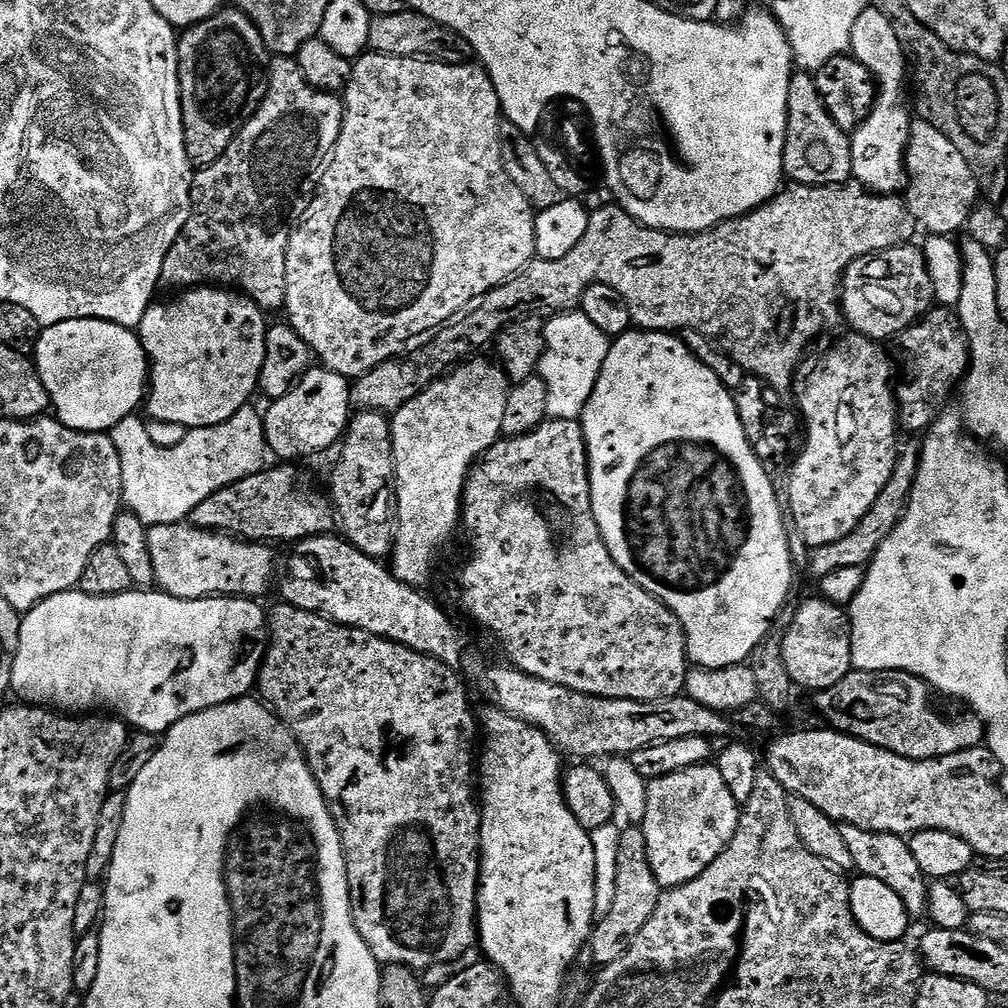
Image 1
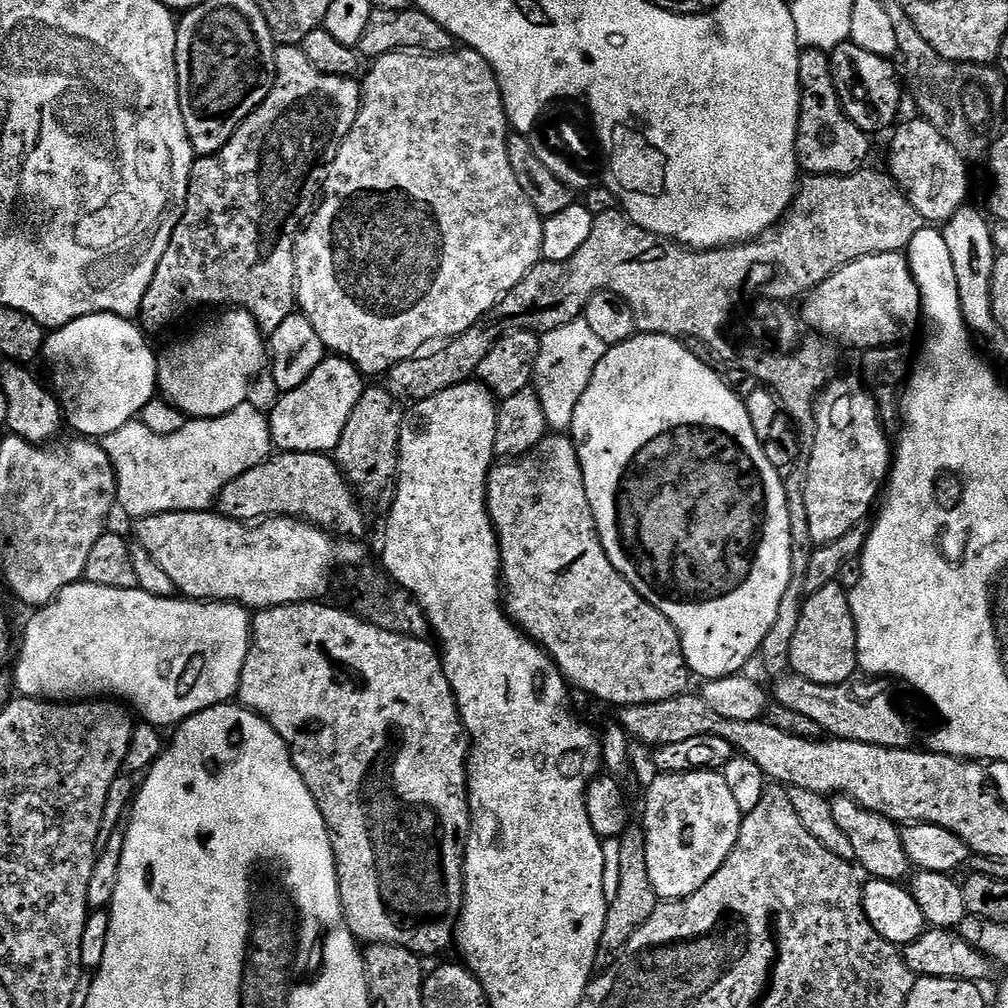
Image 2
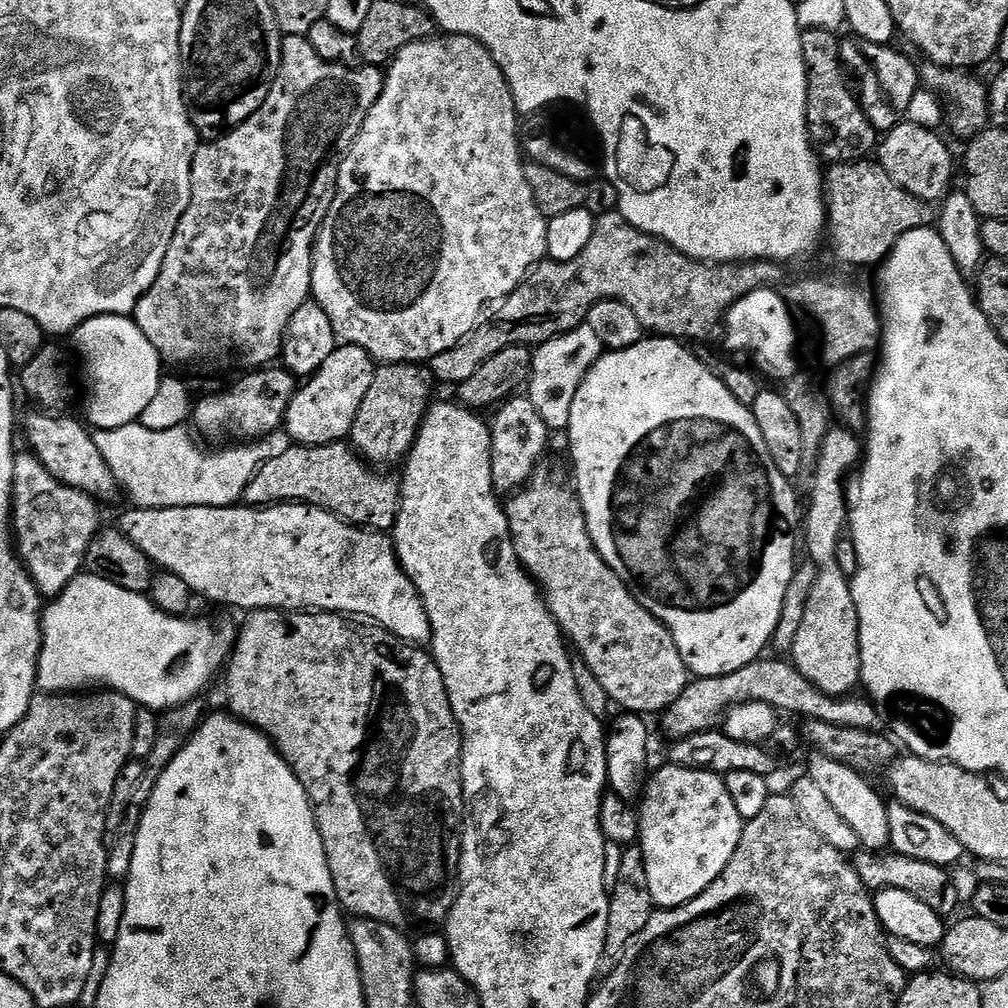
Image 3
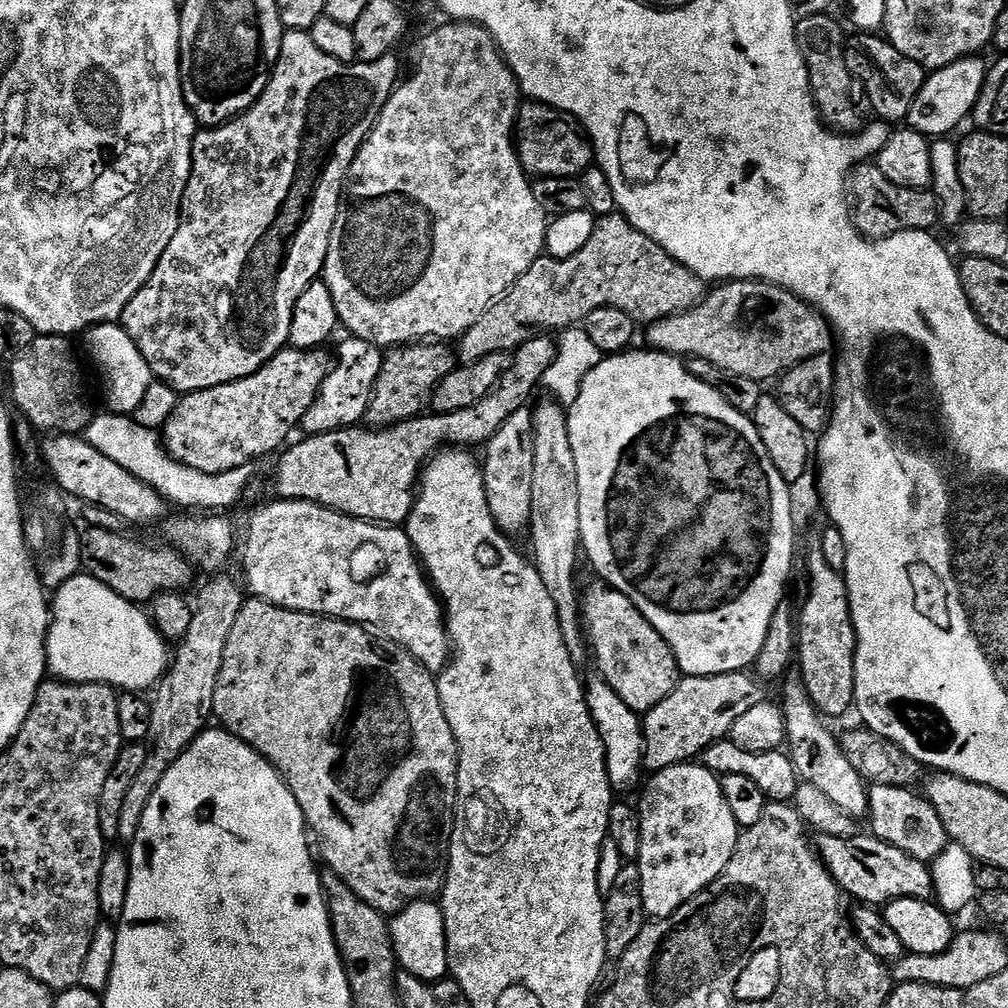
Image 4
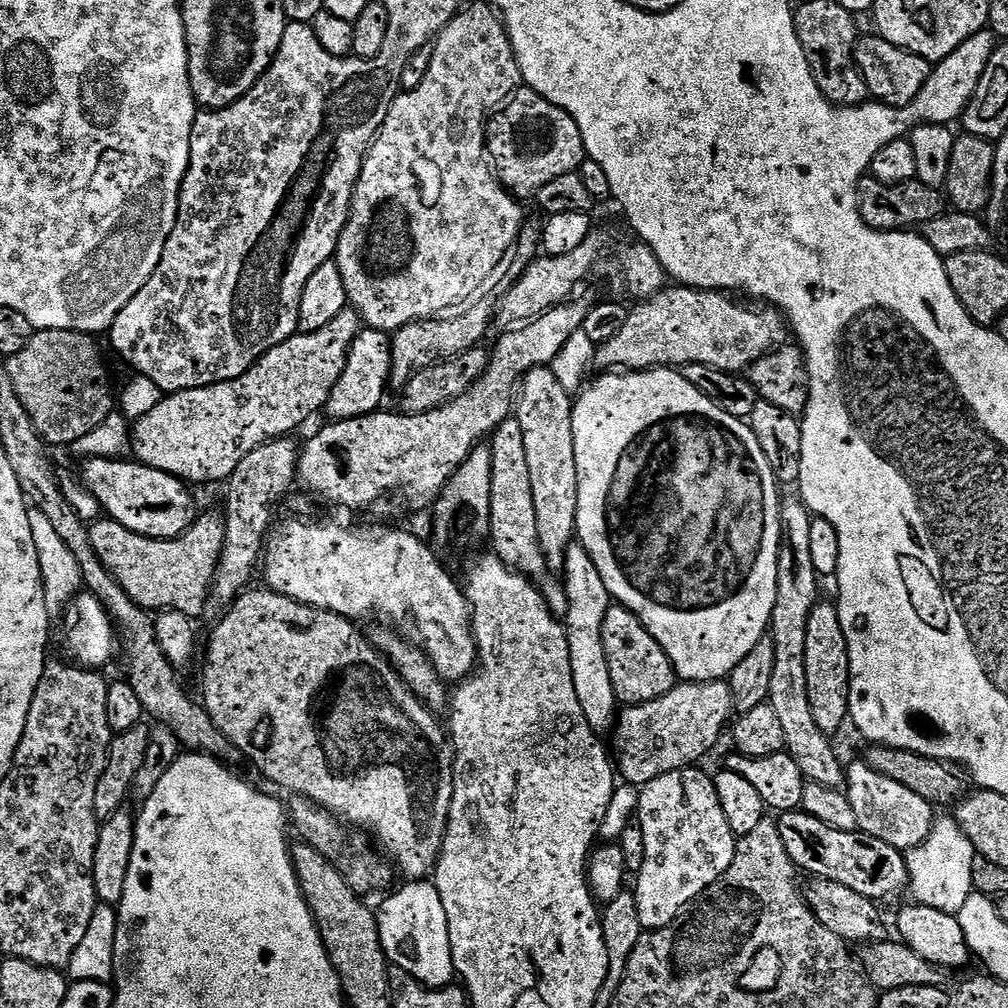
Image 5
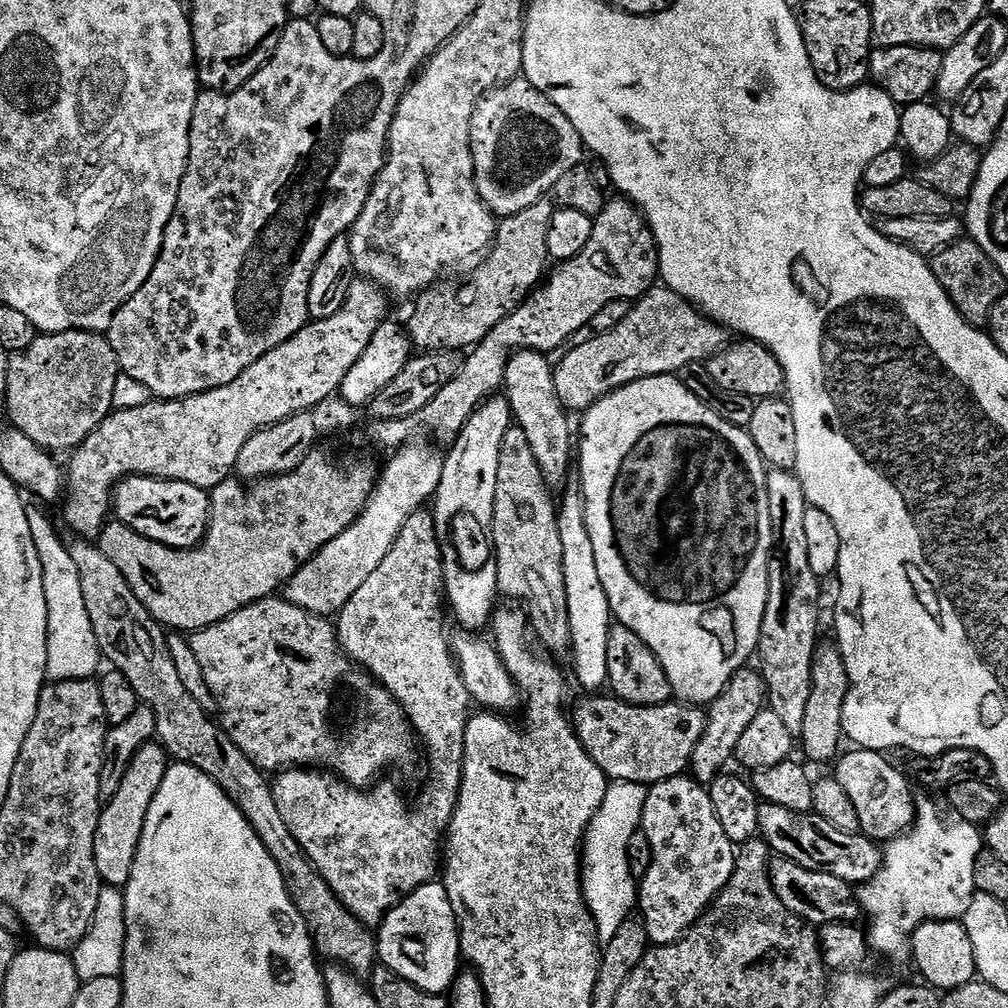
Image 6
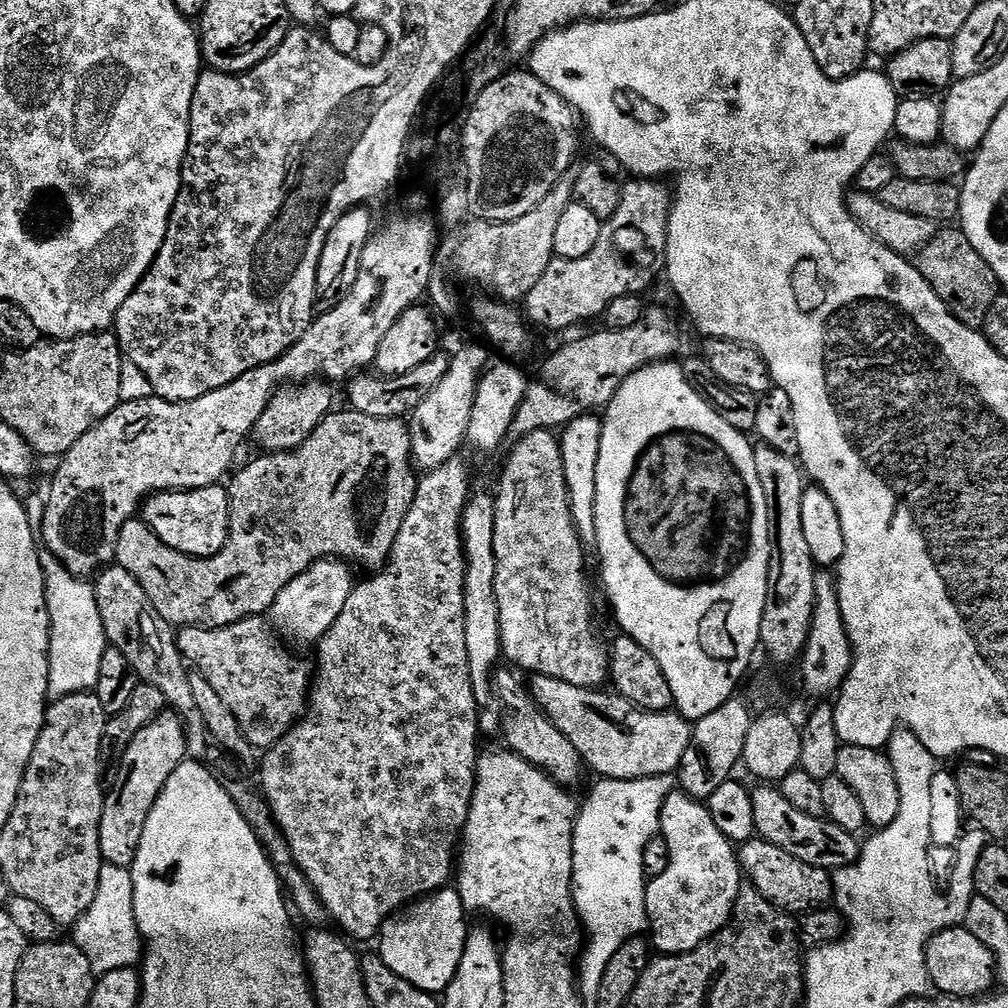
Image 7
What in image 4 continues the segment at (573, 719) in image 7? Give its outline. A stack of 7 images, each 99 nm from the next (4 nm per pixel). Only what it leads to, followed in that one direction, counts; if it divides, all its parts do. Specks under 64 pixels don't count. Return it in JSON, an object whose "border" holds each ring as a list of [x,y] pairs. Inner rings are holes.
{"border":[[[748,670],[681,679],[658,706],[643,713],[644,768],[653,773],[675,764],[687,764],[695,761],[706,746],[731,737],[734,722],[738,722],[746,710],[765,703],[763,687],[765,685]]]}

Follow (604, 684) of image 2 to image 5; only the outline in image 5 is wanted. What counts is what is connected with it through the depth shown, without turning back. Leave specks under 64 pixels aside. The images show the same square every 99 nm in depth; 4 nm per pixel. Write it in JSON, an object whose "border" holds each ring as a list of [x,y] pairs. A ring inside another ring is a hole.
{"border":[[[623,606],[609,608],[602,622],[602,646],[606,650],[606,666],[610,666],[610,682],[614,682],[614,694],[621,705],[654,702],[654,698],[662,698],[676,687],[678,677],[666,650],[658,646],[650,630],[642,626],[630,609]]]}

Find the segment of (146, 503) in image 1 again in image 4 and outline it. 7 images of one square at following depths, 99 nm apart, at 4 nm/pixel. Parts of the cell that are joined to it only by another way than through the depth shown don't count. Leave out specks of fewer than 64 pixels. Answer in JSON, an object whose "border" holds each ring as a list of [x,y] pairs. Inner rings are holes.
{"border":[[[102,412],[102,415],[95,415],[84,431],[84,438],[100,454],[158,490],[169,505],[176,507],[177,504],[180,510],[228,510],[224,508],[232,508],[240,499],[245,499],[248,486],[254,480],[251,467],[226,470],[222,474],[202,474],[202,470],[178,462],[165,451],[155,429],[143,427],[126,414]]]}

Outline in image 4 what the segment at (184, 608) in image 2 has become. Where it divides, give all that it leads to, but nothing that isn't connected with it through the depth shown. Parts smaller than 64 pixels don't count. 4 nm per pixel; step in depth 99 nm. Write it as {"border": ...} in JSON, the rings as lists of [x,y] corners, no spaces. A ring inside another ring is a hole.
{"border":[[[78,574],[74,578],[70,578],[62,587],[55,589],[54,599],[50,604],[50,623],[48,625],[48,667],[47,671],[51,673],[55,679],[63,680],[66,684],[110,684],[117,690],[124,692],[134,692],[137,694],[147,693],[149,690],[155,689],[163,680],[164,675],[170,668],[170,652],[168,656],[169,641],[164,639],[164,635],[157,630],[156,625],[152,623],[151,615],[141,605],[132,603],[131,600],[122,598],[114,590],[110,590],[110,586],[106,586],[102,582],[98,582],[98,578],[87,574]]]}

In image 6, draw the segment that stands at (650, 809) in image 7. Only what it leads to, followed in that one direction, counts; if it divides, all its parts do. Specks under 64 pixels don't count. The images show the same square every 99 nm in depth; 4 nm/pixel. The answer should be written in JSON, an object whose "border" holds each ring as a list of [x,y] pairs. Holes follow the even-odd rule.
{"border":[[[617,780],[609,783],[606,798],[602,798],[602,806],[598,806],[598,814],[590,822],[588,831],[584,833],[582,845],[582,884],[584,900],[595,903],[598,896],[605,896],[608,905],[603,916],[597,919],[596,932],[601,941],[607,942],[618,934],[620,927],[633,915],[634,905],[638,900],[638,884],[630,874],[628,847],[630,838],[641,831],[646,810],[648,788],[642,784]]]}

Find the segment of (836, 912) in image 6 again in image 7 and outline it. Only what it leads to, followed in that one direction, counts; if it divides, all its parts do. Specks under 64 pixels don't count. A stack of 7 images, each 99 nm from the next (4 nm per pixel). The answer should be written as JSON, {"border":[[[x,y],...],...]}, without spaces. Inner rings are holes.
{"border":[[[753,838],[739,845],[740,870],[747,883],[766,898],[775,908],[785,914],[803,914],[813,908],[831,905],[834,900],[832,890],[833,873],[827,868],[810,866],[802,862],[802,858],[794,858],[794,854],[786,854],[778,846],[768,840]]]}

